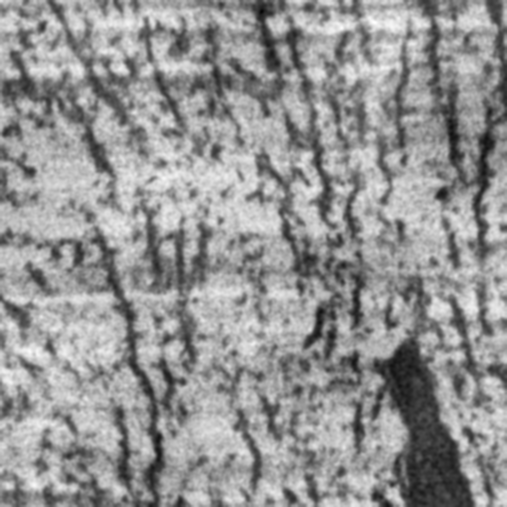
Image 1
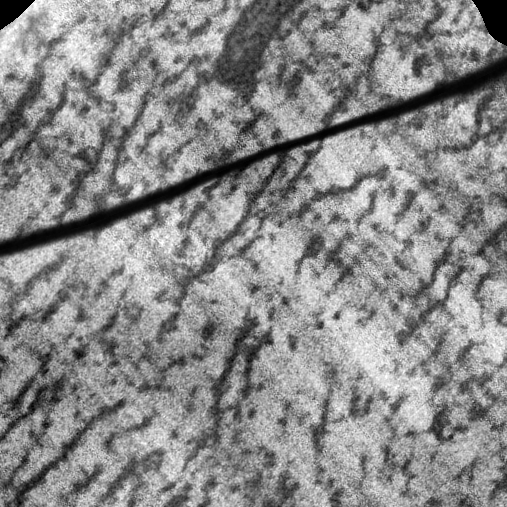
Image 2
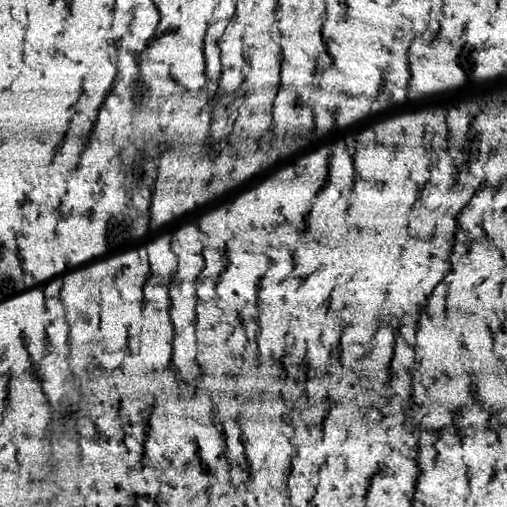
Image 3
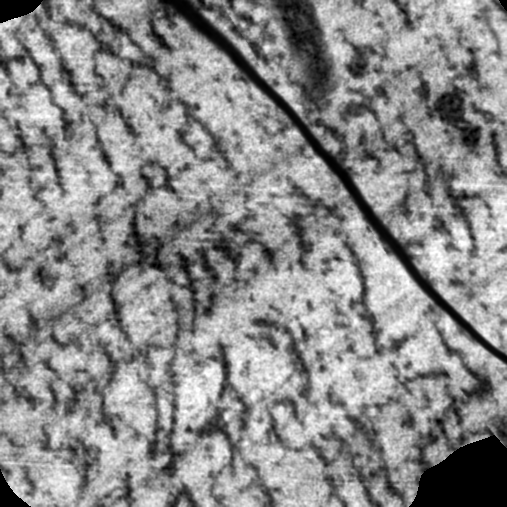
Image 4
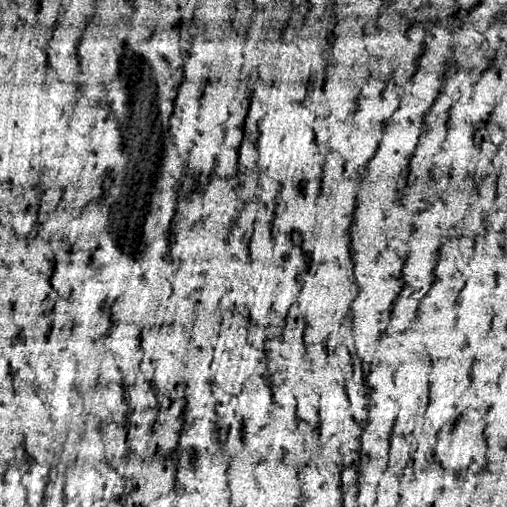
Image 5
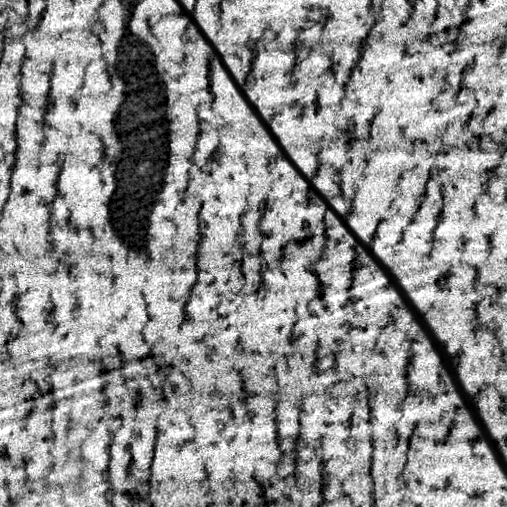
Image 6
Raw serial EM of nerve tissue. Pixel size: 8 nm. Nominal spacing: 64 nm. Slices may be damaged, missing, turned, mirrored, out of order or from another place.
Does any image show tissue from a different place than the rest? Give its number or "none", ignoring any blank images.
none

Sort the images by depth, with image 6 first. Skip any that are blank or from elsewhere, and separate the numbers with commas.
6, 5, 3, 4, 2, 1

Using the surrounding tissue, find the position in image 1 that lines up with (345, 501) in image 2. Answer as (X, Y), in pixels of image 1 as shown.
(2, 162)

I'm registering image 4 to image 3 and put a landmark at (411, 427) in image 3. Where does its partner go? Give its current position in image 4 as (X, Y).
(25, 174)

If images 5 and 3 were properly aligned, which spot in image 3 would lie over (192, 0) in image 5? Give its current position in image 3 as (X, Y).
(190, 1)

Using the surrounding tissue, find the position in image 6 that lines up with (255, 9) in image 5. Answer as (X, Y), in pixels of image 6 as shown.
(246, 9)

